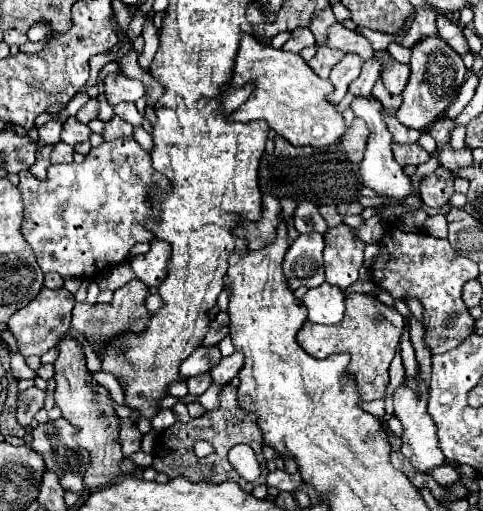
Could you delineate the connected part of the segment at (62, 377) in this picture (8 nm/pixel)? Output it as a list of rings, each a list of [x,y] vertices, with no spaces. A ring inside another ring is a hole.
[[[63,338],[59,344],[59,358],[55,362],[55,404],[61,408],[63,418],[71,422],[77,428],[75,440],[81,448],[85,448],[91,454],[91,464],[83,476],[83,486],[87,490],[103,488],[113,484],[121,476],[121,446],[119,446],[119,426],[117,426],[117,414],[113,410],[113,400],[101,384],[97,384],[85,366],[85,354],[83,348],[73,338]]]

